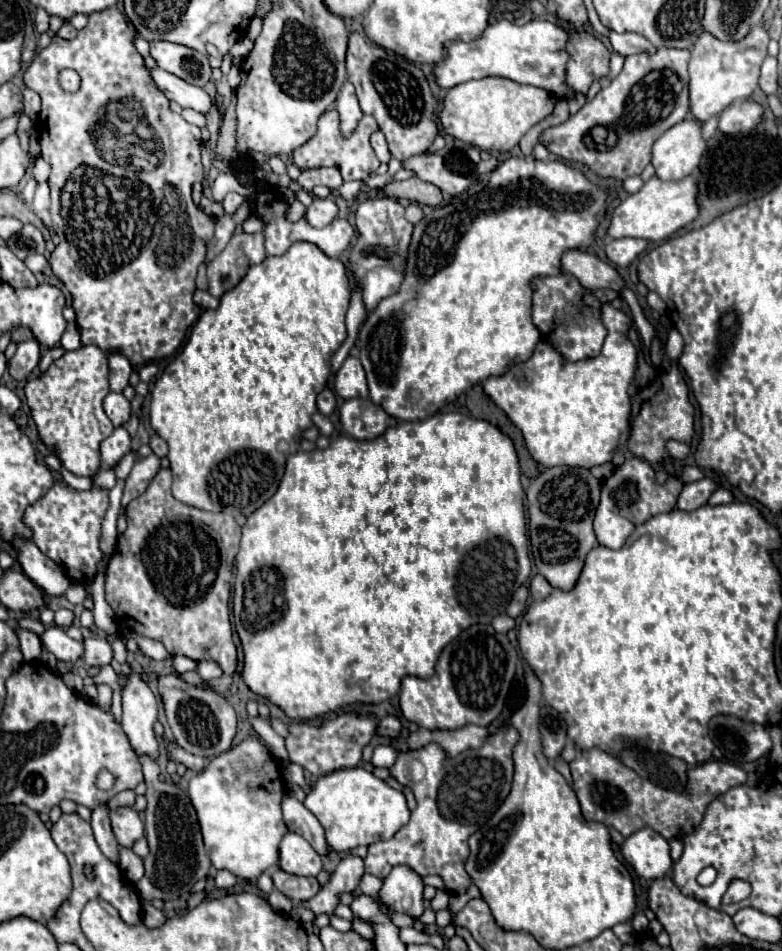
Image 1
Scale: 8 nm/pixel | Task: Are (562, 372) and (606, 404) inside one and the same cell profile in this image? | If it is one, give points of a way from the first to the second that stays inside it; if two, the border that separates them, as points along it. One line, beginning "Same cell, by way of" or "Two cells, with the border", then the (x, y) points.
Same cell, by way of (586, 392), (594, 400), (604, 411)

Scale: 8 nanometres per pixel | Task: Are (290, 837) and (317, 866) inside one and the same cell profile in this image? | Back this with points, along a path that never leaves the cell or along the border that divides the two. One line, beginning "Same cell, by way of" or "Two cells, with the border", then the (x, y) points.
Same cell, by way of (298, 844), (303, 863)

